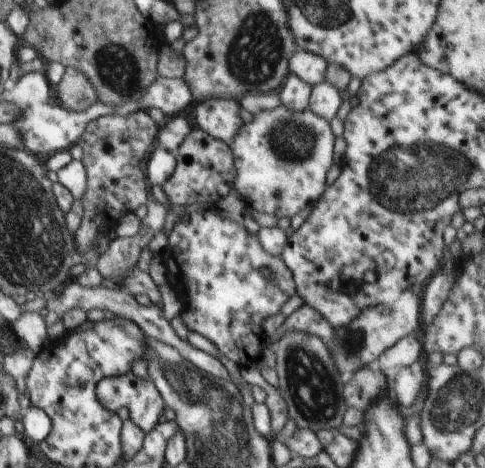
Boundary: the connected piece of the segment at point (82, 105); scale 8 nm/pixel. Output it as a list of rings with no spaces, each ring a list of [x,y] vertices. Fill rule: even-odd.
[[[67,67],[57,86],[57,98],[67,110],[81,112],[98,100],[98,94],[85,73]]]

